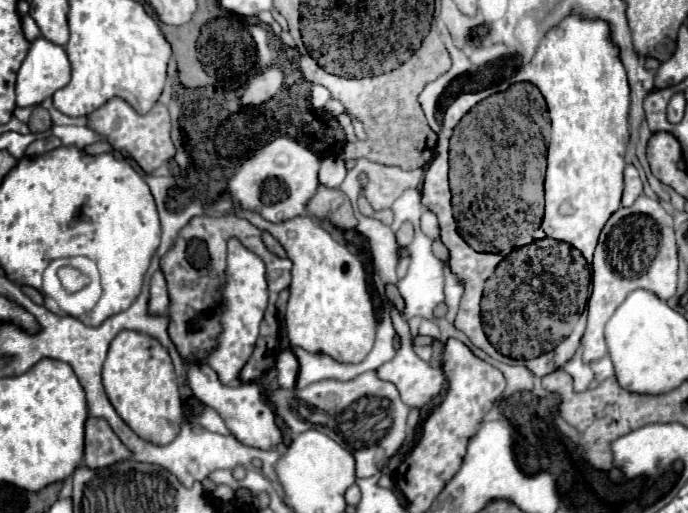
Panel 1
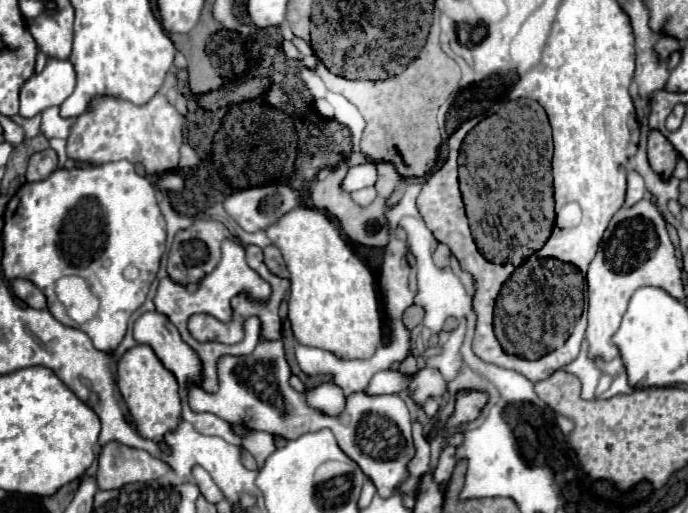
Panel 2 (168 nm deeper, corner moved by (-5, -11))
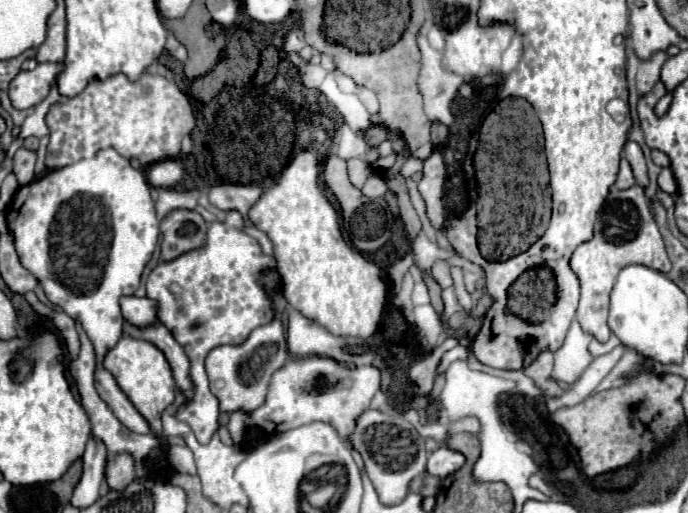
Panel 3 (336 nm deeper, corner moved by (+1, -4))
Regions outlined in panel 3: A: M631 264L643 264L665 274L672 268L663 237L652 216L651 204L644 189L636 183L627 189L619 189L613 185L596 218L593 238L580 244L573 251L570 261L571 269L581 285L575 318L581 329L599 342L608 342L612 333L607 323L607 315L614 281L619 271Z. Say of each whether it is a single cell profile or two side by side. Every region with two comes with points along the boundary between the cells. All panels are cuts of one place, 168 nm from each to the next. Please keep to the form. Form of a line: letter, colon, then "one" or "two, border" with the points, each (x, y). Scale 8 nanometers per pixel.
A: one

